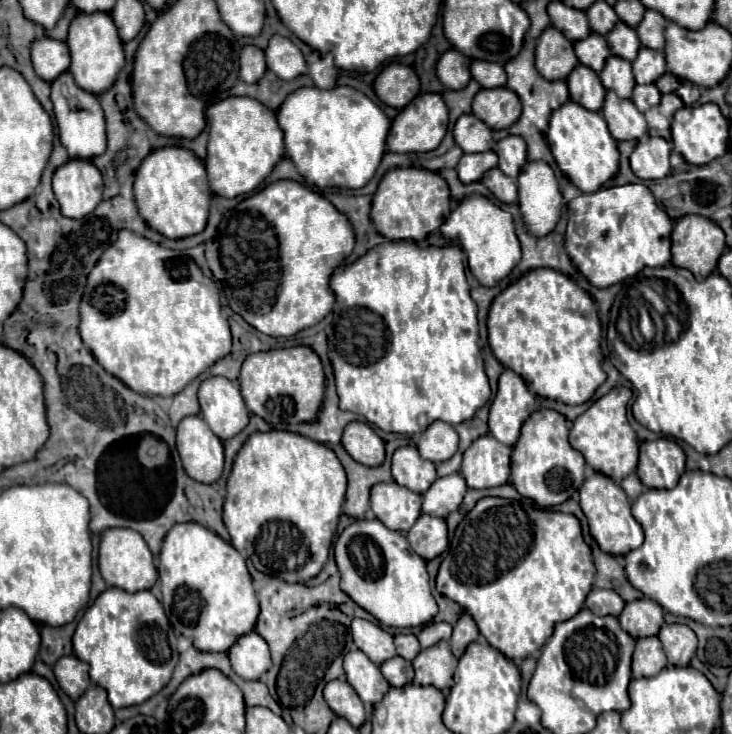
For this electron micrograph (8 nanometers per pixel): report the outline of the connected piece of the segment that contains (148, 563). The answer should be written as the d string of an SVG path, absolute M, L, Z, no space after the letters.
M106 529L100 537L100 551L98 551L98 569L106 585L120 587L128 593L150 589L158 577L154 557L140 533L134 533L132 529Z

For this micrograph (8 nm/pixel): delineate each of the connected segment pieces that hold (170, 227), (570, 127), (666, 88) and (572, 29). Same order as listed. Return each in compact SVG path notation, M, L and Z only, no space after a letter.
M160 147L148 153L146 161L140 163L134 181L134 197L140 201L140 217L158 233L180 239L200 233L208 221L210 187L204 163L184 147Z
M566 101L550 117L546 141L550 145L550 151L552 151L558 167L584 193L592 193L592 191L600 189L618 171L616 141L610 135L608 125L598 111L588 111L586 107L582 107L574 101Z
M664 73L664 75L656 81L656 85L658 85L658 89L660 89L662 93L674 93L674 91L678 89L678 85L680 85L680 79L674 77L672 73Z
M550 1L548 3L548 15L552 25L564 33L566 39L570 41L580 41L590 35L586 13L580 9L570 9L562 1Z

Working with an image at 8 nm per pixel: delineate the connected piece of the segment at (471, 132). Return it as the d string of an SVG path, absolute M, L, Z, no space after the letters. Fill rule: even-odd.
M474 115L458 117L454 125L454 141L464 153L478 153L490 149L492 131Z

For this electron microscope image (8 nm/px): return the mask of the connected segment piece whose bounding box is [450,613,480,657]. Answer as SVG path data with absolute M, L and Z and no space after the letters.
M462 613L462 617L458 619L458 623L454 625L454 633L452 633L452 639L450 639L450 647L452 647L452 653L456 657L462 657L464 649L468 647L468 643L476 641L478 639L478 627L474 623L474 619L468 615L468 613Z

